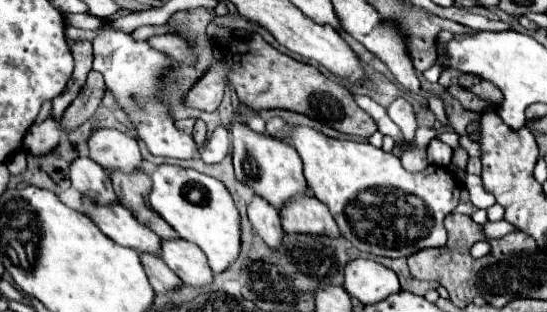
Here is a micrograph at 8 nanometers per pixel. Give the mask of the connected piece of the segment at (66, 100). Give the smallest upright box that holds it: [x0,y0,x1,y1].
[51,41,93,119]

